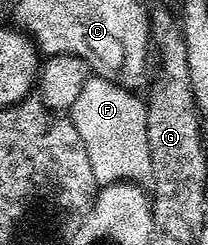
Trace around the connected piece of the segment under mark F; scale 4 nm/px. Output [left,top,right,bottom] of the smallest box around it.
[70,75,151,183]

